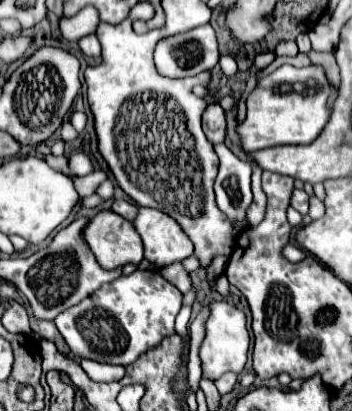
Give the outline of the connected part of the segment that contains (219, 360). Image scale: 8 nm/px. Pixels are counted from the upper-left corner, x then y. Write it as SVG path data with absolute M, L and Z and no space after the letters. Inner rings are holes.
M209 302L205 304L209 308L209 318L205 322L205 338L199 348L199 358L201 358L201 368L203 376L207 380L217 380L225 372L235 372L239 374L245 368L247 354L249 354L249 332L247 332L247 318L245 314L235 308L229 302Z

